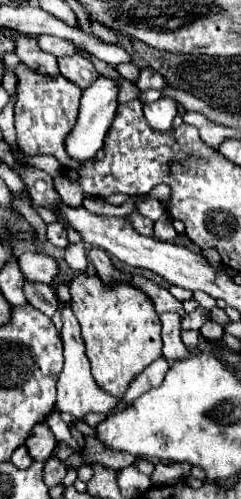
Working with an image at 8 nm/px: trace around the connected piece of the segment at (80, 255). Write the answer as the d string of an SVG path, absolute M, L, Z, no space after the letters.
M83 241L67 246L64 260L75 271L85 272L88 266L88 259Z

